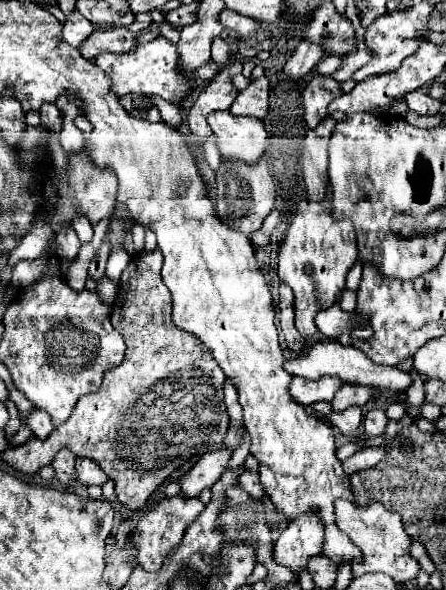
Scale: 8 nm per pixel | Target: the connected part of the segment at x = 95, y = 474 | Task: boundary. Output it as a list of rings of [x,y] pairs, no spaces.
[[[78,459],[76,473],[80,475],[82,485],[104,485],[108,481],[108,475],[96,463],[92,463],[92,459]]]

